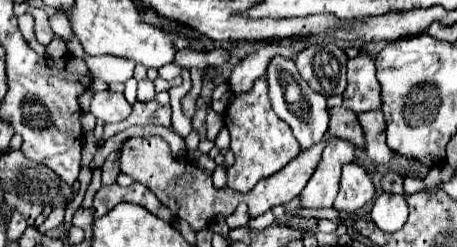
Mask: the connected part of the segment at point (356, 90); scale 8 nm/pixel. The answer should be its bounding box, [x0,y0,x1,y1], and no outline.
[343,53,383,115]

